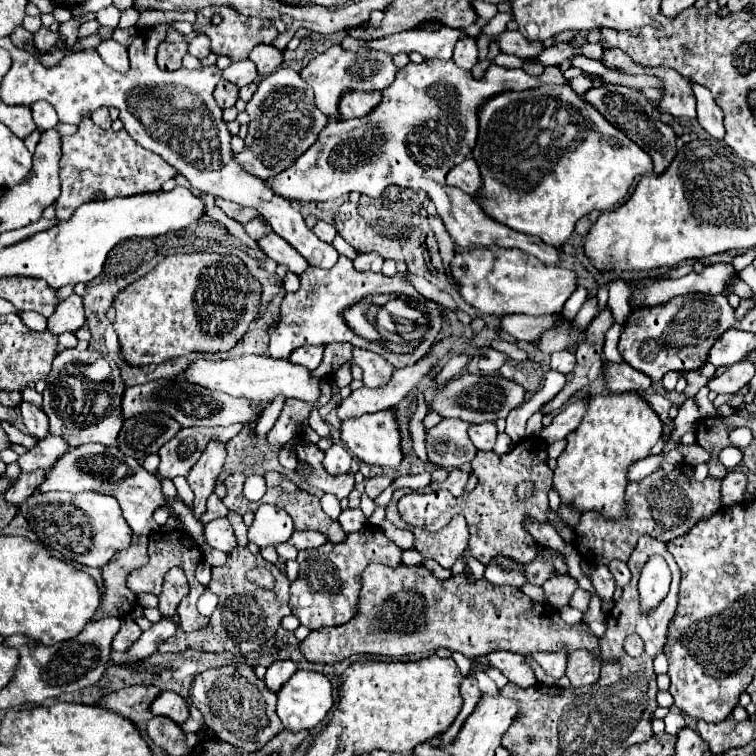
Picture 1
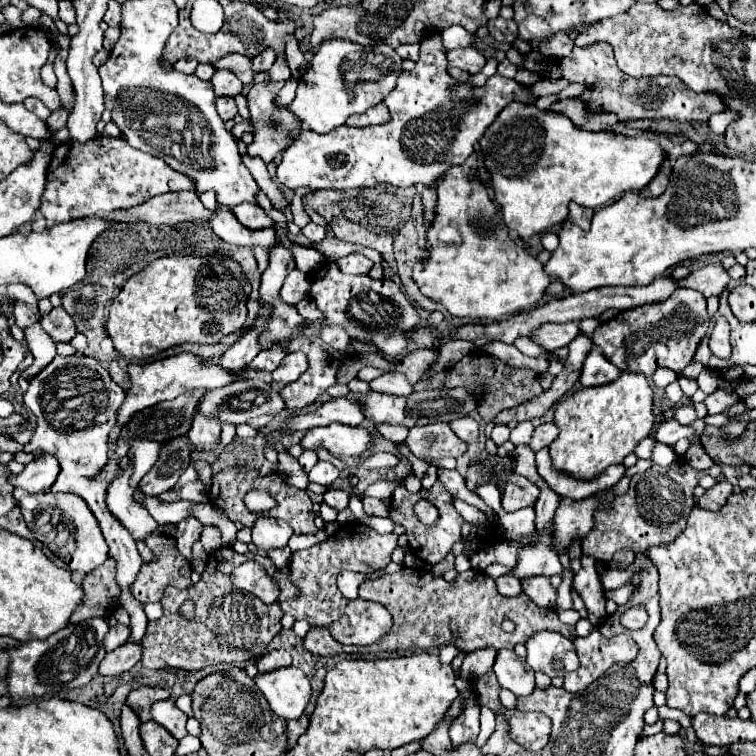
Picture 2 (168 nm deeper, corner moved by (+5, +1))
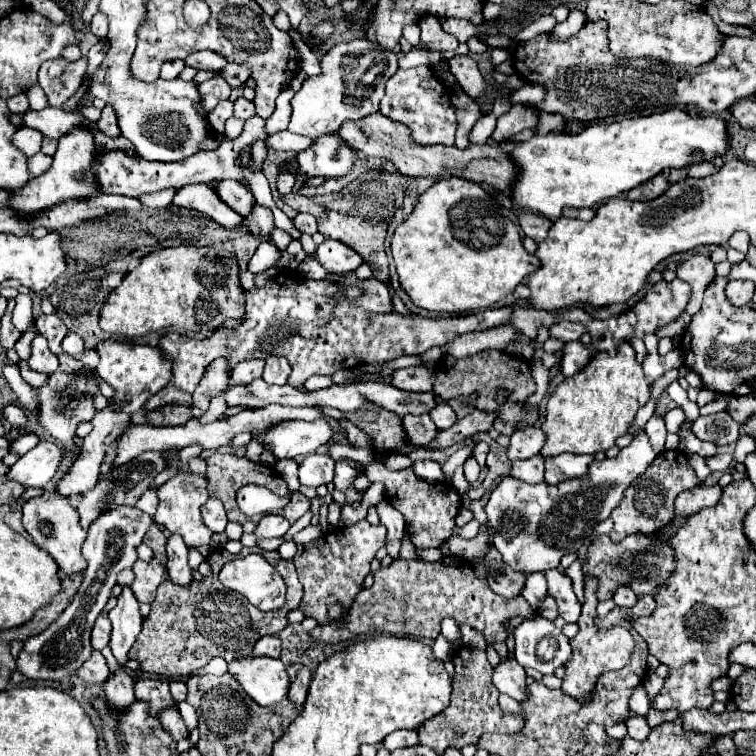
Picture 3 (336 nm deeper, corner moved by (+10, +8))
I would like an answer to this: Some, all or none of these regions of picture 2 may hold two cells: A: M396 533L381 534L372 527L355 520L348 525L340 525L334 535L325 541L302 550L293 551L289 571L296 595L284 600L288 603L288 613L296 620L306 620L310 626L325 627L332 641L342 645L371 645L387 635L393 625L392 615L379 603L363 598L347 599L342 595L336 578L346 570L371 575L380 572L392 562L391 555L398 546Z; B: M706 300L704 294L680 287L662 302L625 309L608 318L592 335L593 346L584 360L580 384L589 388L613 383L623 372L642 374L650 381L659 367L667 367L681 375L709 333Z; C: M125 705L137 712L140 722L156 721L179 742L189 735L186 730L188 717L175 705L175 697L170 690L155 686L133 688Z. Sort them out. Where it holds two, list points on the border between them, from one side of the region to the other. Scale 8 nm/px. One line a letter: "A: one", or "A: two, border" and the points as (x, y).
A: one
B: two, border (593, 344), (597, 344), (602, 353), (622, 372)
C: two, border (171, 694), (168, 698), (156, 701), (150, 707), (152, 719)

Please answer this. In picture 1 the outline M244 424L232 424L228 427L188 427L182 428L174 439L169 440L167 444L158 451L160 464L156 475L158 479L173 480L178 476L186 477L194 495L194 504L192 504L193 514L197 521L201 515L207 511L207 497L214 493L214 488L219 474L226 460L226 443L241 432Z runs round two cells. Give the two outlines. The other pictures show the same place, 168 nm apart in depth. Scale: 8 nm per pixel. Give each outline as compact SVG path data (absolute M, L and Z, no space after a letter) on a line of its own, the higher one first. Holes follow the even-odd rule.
M232 424L228 427L188 427L182 428L174 439L158 451L160 464L156 475L158 479L173 480L178 476L187 477L192 466L203 454L208 441L218 438L223 443L241 432L244 424Z
M212 438L186 477L192 495L194 495L194 504L191 507L197 521L207 511L207 497L214 493L217 477L223 469L226 454L226 443L218 438Z

